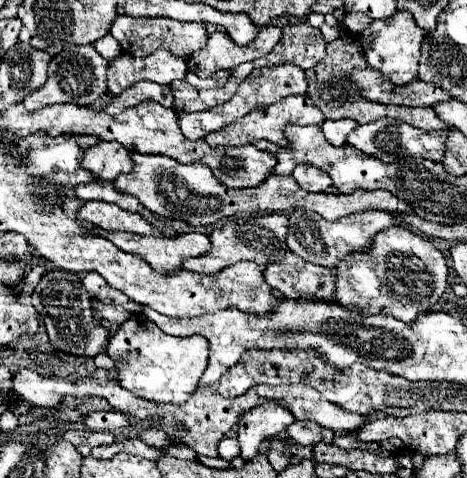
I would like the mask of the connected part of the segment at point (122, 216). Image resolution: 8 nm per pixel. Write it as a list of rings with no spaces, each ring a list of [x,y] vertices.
[[[89,201],[77,211],[77,219],[89,221],[97,227],[111,229],[111,231],[127,231],[137,235],[153,235],[153,227],[143,221],[137,213],[127,213],[117,205],[105,201]]]

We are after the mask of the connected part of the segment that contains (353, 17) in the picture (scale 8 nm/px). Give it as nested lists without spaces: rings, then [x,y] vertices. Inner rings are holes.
[[[347,13],[345,15],[345,27],[349,31],[363,31],[373,19],[367,17],[365,13]]]

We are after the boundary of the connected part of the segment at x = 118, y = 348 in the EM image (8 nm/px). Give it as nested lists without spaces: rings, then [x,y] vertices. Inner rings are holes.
[[[131,315],[125,323],[121,323],[105,351],[115,361],[121,387],[133,391],[141,399],[157,403],[185,403],[195,393],[209,357],[205,337],[167,335],[141,315]]]

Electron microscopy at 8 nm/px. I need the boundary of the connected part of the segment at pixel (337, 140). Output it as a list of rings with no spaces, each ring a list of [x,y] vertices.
[[[327,119],[321,129],[325,133],[325,139],[335,145],[335,147],[341,147],[341,145],[347,145],[347,135],[357,129],[359,123],[357,121],[351,121],[351,119],[337,119],[337,121],[331,121]]]

